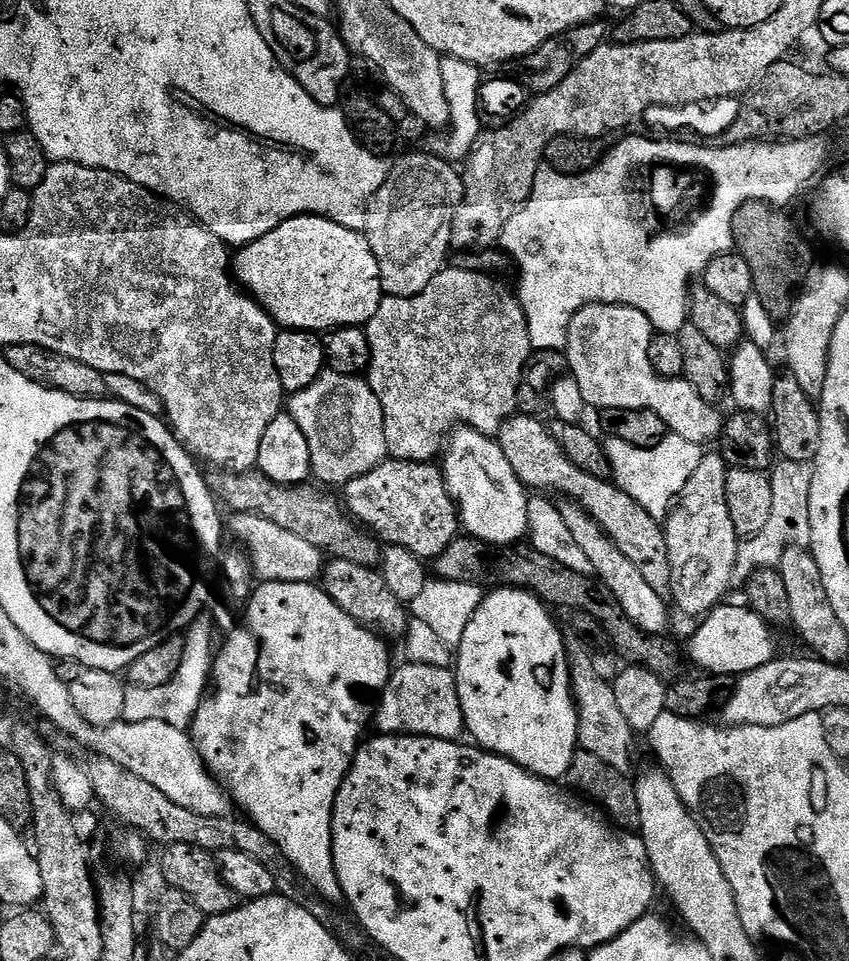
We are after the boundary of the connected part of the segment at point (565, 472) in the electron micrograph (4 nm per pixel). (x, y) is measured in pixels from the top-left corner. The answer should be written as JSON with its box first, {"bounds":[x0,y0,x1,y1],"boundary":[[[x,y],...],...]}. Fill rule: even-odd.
{"bounds":[498,414,668,562],"boundary":[[[517,414],[507,420],[498,433],[498,442],[510,461],[510,466],[514,466],[514,474],[518,474],[524,487],[529,490],[543,490],[545,493],[561,492],[564,498],[578,502],[581,508],[588,511],[589,516],[600,523],[602,530],[616,543],[618,550],[626,554],[626,558],[637,562],[667,561],[668,547],[664,541],[661,521],[648,514],[611,479],[594,478],[594,474],[578,470],[578,466],[574,466],[574,462],[566,458],[562,446],[558,446],[552,436],[551,427],[542,421],[543,419],[534,416]]]}

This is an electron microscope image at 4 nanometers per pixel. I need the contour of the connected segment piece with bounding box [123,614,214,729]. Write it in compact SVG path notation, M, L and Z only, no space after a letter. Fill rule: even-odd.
M211 615L195 616L183 633L184 653L182 654L182 664L178 666L178 674L174 674L174 678L170 678L170 682L166 682L166 686L125 687L123 719L130 722L157 720L158 722L166 722L175 728L187 729L191 725L192 719L196 717L198 706L204 701L210 687L214 659L212 632L214 633L214 621Z

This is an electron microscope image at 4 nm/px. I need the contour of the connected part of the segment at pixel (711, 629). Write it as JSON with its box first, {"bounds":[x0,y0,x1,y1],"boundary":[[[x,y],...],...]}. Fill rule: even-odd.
{"bounds":[688,603,777,678],"boundary":[[[721,603],[699,621],[696,633],[688,640],[688,656],[704,668],[705,673],[717,678],[739,678],[745,672],[758,670],[766,662],[777,659],[776,636],[773,625],[766,623],[751,607]]]}

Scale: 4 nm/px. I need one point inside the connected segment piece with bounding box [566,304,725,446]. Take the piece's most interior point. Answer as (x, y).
(608, 350)

